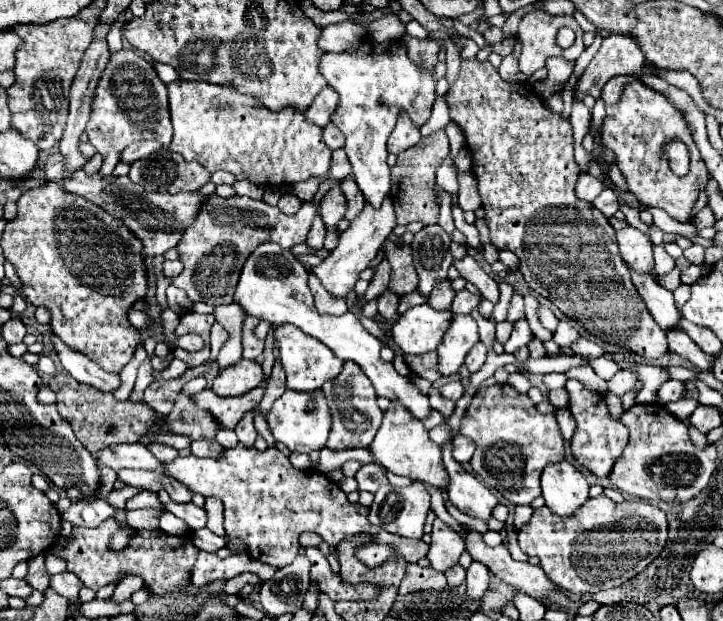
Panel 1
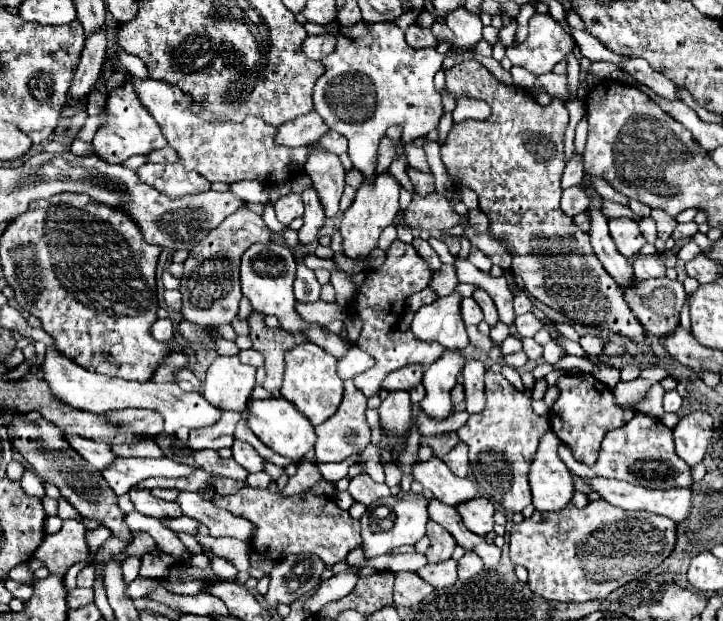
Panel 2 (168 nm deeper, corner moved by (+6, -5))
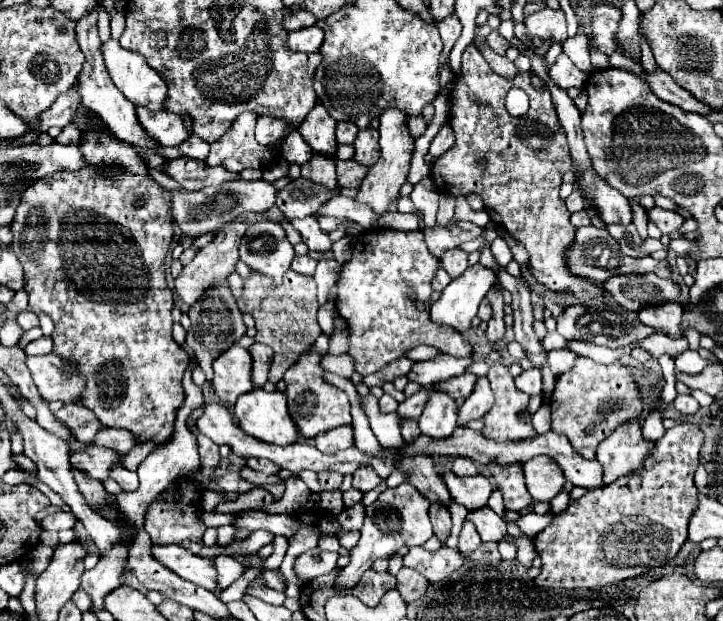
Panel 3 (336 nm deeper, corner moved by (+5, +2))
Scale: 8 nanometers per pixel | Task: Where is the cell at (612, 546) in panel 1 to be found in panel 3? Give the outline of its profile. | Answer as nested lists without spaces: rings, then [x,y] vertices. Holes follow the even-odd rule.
[[[676,423],[666,435],[654,445],[656,449],[644,461],[640,471],[616,479],[610,487],[590,489],[582,499],[570,501],[568,509],[554,515],[550,527],[534,537],[534,547],[542,557],[542,571],[534,579],[540,587],[550,589],[598,589],[614,585],[630,577],[646,575],[648,569],[666,565],[682,549],[688,539],[688,521],[698,505],[698,491],[694,487],[694,471],[698,467],[698,451],[704,443],[700,427],[694,423]]]

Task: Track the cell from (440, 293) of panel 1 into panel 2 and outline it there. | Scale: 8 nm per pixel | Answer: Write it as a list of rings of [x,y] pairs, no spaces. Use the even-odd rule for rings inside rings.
[[[443,264],[437,272],[433,272],[431,282],[429,282],[429,288],[437,294],[437,298],[451,294],[455,290],[455,286],[457,286],[455,268],[453,266],[447,266],[447,264]]]

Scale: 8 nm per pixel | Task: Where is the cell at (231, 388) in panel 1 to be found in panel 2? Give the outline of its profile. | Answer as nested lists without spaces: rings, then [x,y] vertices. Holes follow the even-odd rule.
[[[219,356],[207,370],[203,396],[217,408],[241,412],[255,386],[255,366],[241,364],[237,356]]]

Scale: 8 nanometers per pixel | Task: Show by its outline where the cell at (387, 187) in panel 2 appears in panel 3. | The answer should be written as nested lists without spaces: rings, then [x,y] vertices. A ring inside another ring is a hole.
[[[390,107],[388,111],[382,111],[380,119],[380,159],[368,169],[366,179],[360,185],[358,203],[370,205],[376,213],[386,213],[388,205],[392,205],[398,199],[398,191],[400,187],[406,183],[408,177],[408,169],[410,169],[410,157],[414,153],[414,137],[410,135],[408,129],[408,115],[398,109],[398,107]]]

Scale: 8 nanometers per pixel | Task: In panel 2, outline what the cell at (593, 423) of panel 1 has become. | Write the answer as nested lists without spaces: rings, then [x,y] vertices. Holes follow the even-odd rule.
[[[579,374],[579,376],[561,376],[557,380],[557,386],[561,388],[561,394],[553,408],[549,410],[549,422],[551,430],[559,436],[561,442],[565,442],[573,456],[587,464],[593,466],[597,462],[601,442],[609,430],[615,430],[619,426],[625,426],[633,418],[633,410],[619,408],[613,402],[613,396],[607,386],[603,386],[599,380],[595,380],[591,374]]]

